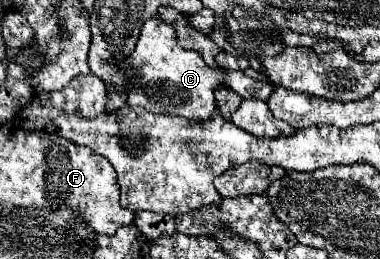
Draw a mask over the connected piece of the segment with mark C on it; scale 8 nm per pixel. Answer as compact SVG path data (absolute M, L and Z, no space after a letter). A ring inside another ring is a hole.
M158 18L148 20L142 30L140 38L124 60L110 62L116 70L132 68L136 74L132 80L126 80L124 84L112 86L116 94L126 96L128 106L142 106L154 114L174 114L190 120L202 120L210 118L214 114L214 86L226 84L232 90L236 90L242 98L258 98L266 100L272 94L272 84L254 82L244 72L232 72L232 70L214 70L210 68L202 56L194 50L186 50L176 42L176 30L172 24L166 24Z

